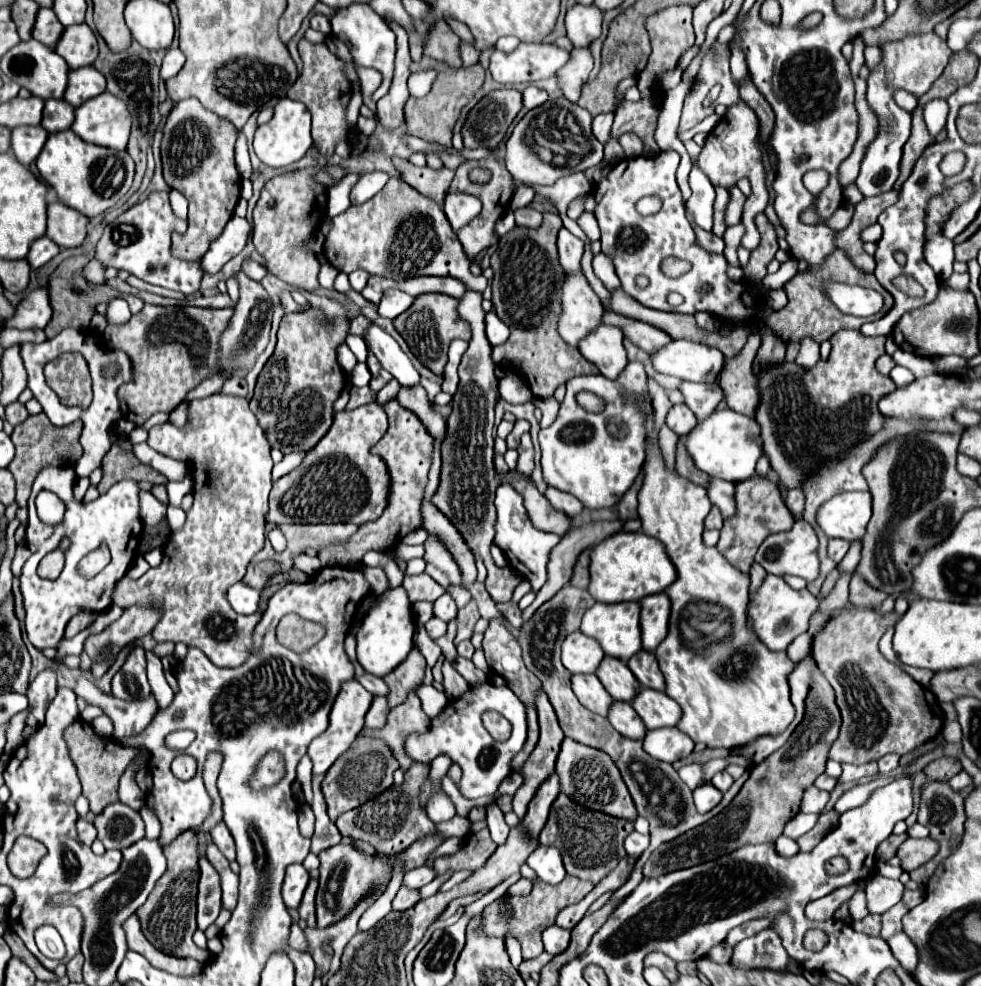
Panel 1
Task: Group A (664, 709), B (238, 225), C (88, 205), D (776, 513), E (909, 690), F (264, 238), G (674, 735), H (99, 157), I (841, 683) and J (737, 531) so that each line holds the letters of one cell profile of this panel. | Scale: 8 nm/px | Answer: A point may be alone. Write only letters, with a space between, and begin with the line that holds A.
A
B
C H
D J
E I
F
G

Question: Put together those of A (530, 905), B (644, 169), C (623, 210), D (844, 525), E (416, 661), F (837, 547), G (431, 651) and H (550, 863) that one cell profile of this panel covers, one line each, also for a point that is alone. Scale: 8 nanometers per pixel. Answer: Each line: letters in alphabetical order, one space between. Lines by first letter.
A
B C
D
E
F
G
H

